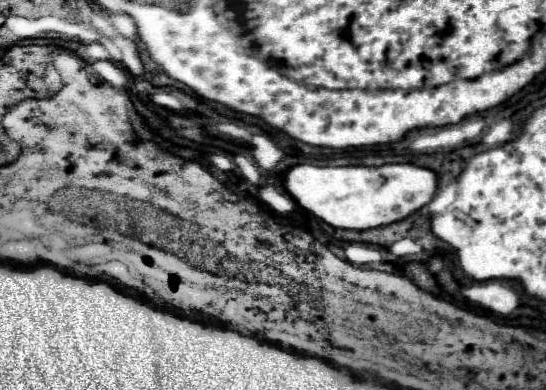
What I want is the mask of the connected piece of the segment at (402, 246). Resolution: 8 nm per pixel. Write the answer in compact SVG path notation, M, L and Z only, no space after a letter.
M400 239L400 241L396 241L396 243L392 243L390 247L388 247L388 251L392 253L392 255L396 255L396 257L404 257L404 255L414 255L414 253L418 253L422 247L414 241L414 239Z

